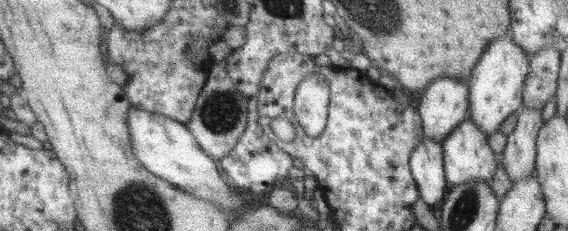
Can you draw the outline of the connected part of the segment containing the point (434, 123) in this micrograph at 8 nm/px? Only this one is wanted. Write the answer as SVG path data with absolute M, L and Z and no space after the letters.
M438 77L426 86L418 105L424 138L442 143L452 130L468 118L468 80Z

